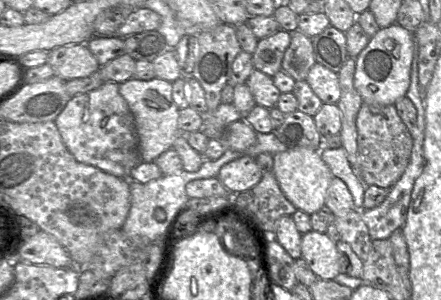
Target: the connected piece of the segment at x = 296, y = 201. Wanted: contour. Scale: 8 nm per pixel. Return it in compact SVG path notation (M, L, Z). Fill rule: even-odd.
M291 148L273 155L272 170L285 197L297 210L311 215L325 209L326 194L332 173L320 156L319 149Z

